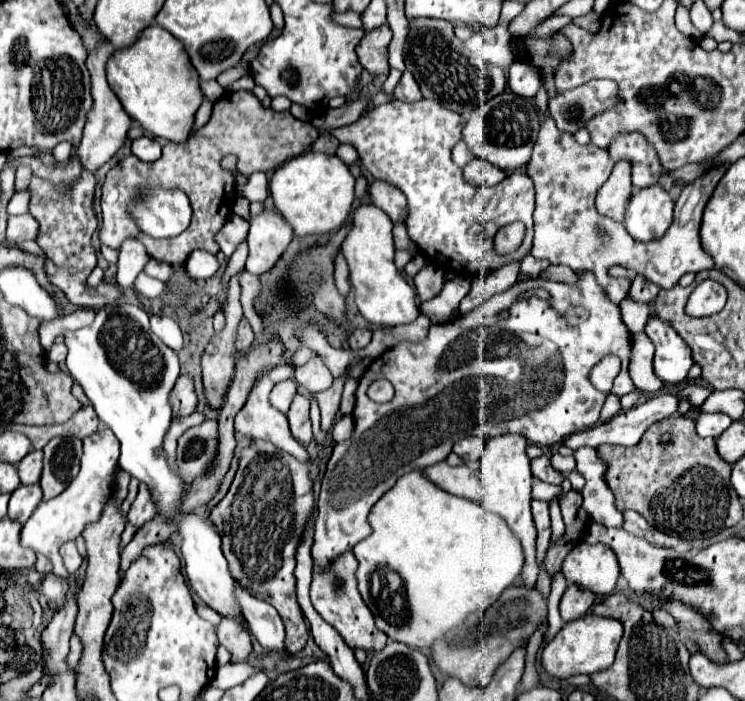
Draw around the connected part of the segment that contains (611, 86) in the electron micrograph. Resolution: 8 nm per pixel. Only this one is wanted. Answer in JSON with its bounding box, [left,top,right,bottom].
[548,80,618,134]

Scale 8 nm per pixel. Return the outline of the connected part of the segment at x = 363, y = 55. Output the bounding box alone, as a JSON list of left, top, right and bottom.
[356,24,392,76]

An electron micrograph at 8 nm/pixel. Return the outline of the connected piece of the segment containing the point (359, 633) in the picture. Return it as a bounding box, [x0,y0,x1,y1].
[310,550,388,652]

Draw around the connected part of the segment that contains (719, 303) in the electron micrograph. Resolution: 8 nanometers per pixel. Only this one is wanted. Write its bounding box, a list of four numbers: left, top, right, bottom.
[685,280,726,317]

